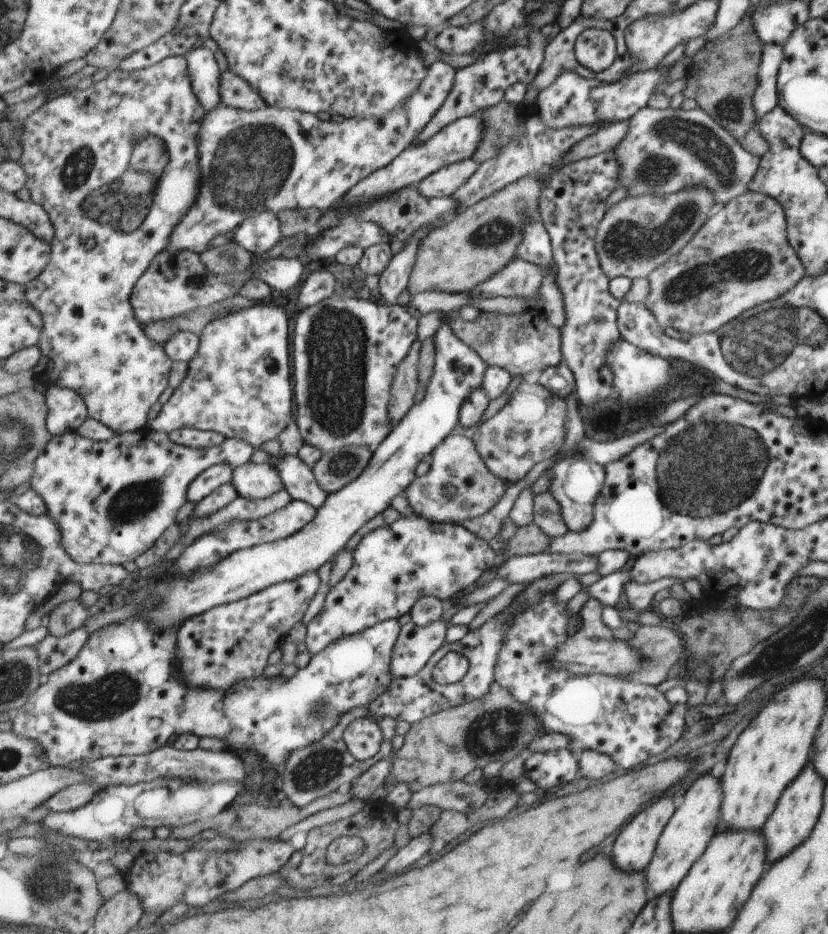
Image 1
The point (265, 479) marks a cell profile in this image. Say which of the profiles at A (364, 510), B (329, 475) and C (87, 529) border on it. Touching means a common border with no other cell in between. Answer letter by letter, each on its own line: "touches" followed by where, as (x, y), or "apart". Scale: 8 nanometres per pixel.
A: apart
B: apart
C: touches (243, 465)

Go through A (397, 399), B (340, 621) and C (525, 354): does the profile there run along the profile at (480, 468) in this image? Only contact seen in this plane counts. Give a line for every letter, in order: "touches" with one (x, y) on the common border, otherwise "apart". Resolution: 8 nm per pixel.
A: apart
B: touches (437, 521)
C: apart

